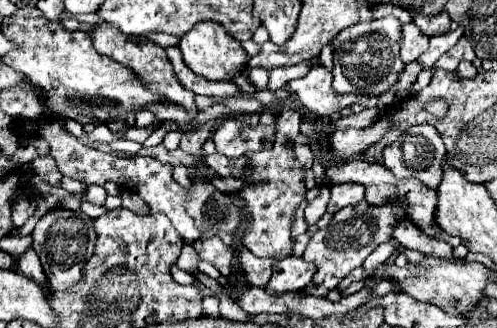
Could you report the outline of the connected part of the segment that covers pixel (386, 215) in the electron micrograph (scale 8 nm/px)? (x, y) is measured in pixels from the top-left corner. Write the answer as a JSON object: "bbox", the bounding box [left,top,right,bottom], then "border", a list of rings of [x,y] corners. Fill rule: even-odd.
{"bbox":[303,201,405,295],"border":[[[359,201],[355,207],[345,207],[337,211],[331,223],[325,229],[319,229],[307,243],[303,257],[307,261],[317,263],[317,273],[313,281],[305,287],[311,295],[325,295],[327,291],[335,289],[349,271],[363,265],[363,261],[373,253],[373,249],[389,239],[393,239],[393,225],[399,225],[405,217],[405,201],[391,201],[389,205],[369,205],[367,201]]]}

